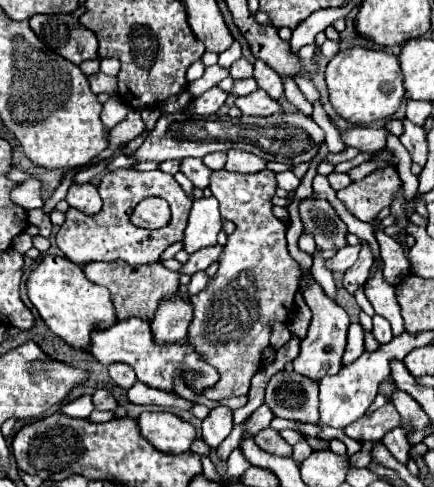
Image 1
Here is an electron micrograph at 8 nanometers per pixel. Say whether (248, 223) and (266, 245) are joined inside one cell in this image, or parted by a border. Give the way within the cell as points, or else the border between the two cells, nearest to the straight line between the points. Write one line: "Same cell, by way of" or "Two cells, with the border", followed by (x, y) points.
Same cell, by way of (254, 234)

